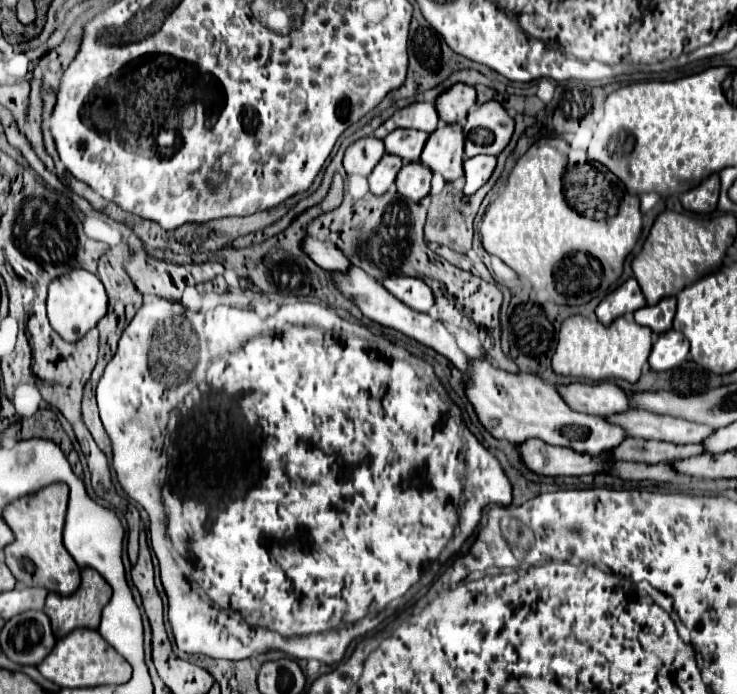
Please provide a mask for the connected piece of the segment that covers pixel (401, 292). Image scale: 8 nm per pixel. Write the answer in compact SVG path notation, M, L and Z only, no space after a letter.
M399 276L399 278L389 278L381 282L395 298L399 298L403 304L417 312L429 312L435 306L435 296L431 288L427 288L421 280L409 278L409 276Z

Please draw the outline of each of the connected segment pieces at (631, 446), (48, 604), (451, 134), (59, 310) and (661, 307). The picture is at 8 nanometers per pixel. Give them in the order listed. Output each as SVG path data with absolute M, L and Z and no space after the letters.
M629 438L621 448L615 448L613 454L617 460L625 462L645 462L645 464L659 464L659 462L677 462L693 456L705 454L703 444L671 444L661 440L645 440L645 438Z
M83 568L81 570L81 584L73 594L61 596L61 594L49 592L47 600L45 600L45 614L51 620L55 638L63 638L65 634L69 634L75 628L91 628L91 630L95 630L99 626L99 620L101 620L101 610L109 602L109 598L111 598L109 584L93 568Z
M459 124L441 126L427 138L421 162L445 178L455 182L463 178L463 128Z
M73 270L49 284L47 314L53 330L67 342L79 340L87 330L91 330L107 312L107 296L103 284L95 274L85 270Z
M663 298L653 306L643 306L635 312L635 322L661 334L671 328L675 316L675 298Z

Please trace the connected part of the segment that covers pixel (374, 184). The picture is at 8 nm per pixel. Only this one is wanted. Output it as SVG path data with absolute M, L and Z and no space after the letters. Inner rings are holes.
M383 156L381 164L377 164L377 168L371 172L369 176L369 190L375 194L375 196L381 196L389 190L389 186L395 182L399 170L401 170L403 162L401 158L397 156Z

